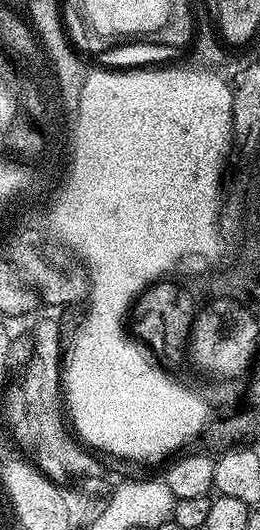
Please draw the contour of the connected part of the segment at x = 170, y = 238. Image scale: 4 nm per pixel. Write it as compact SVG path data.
M185 65L180 71L166 71L159 75L91 75L91 82L87 83L86 91L83 93L75 172L58 207L62 215L62 229L65 237L68 237L72 247L78 248L78 251L82 252L83 257L87 259L97 286L95 286L95 306L92 308L91 318L86 321L86 326L82 327L78 342L65 355L71 360L71 366L68 367L67 380L63 383L62 397L65 400L66 414L69 416L74 434L88 448L96 452L104 451L107 455L116 455L119 459L131 459L131 461L138 461L141 453L145 451L163 451L171 457L185 447L183 439L195 434L195 431L199 430L199 425L203 423L203 404L188 395L187 391L180 390L180 385L175 382L171 372L164 368L160 360L152 357L142 343L123 338L119 331L119 315L122 315L131 295L135 294L135 291L138 291L149 278L163 271L188 251L192 249L198 251L209 244L215 221L216 180L219 177L220 162L224 157L228 141L228 111L230 111L230 100L224 82L212 78L206 69L198 71L191 65Z

